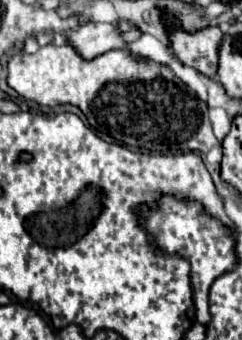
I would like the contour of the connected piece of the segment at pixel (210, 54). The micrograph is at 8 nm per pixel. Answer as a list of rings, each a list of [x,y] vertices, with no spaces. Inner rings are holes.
[[[174,24],[170,42],[176,56],[186,66],[192,66],[194,70],[198,70],[200,74],[208,78],[216,78],[218,52],[220,52],[220,42],[222,42],[220,28],[206,28],[196,34],[186,34],[180,30],[180,26]]]

